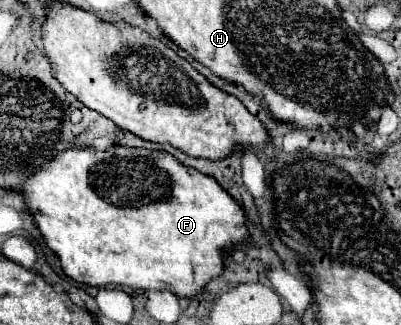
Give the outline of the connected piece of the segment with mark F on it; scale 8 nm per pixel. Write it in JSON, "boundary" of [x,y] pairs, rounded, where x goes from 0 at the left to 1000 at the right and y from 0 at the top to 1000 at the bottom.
{"boundary":[[[284,452],[274,465],[244,465],[244,458],[170,458],[135,483],[130,495],[110,502],[105,520],[70,545],[70,557],[55,569],[55,588],[65,600],[70,637],[85,649],[85,668],[95,680],[100,717],[110,723],[115,754],[145,785],[155,828],[170,852],[180,852],[195,871],[229,877],[229,883],[264,883],[264,877],[314,877],[329,889],[354,895],[429,895],[444,914],[479,920],[489,914],[529,852],[544,852],[559,834],[559,766],[589,748],[623,748],[623,717],[613,698],[613,662],[608,643],[579,612],[524,538],[499,538],[499,526],[479,526],[474,514],[459,514],[449,495],[429,489],[414,465],[374,465],[374,458],[329,458],[329,452]]]}

